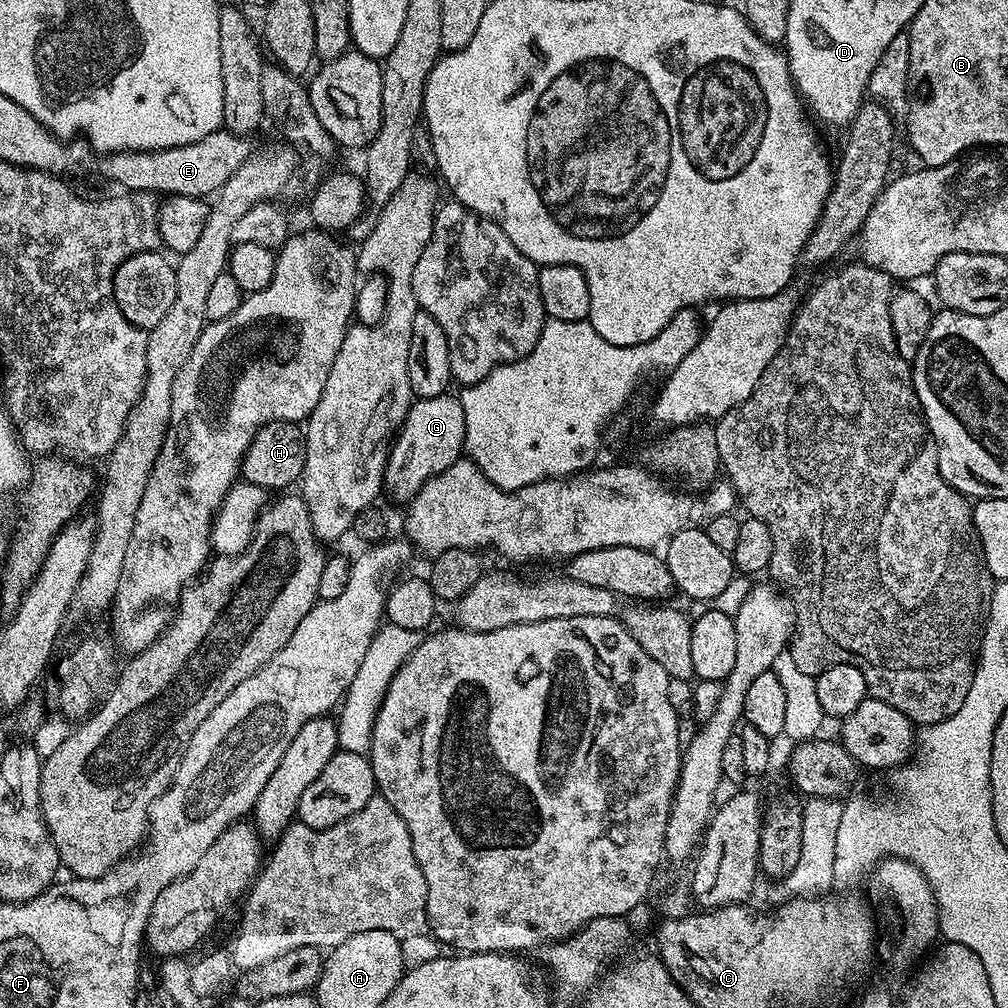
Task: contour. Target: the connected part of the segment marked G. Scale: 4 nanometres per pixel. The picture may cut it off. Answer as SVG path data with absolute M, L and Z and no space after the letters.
M455 395L413 399L404 423L388 449L383 491L389 492L396 500L411 502L430 478L442 474L442 470L461 459L465 438L466 420L462 418L462 406Z

